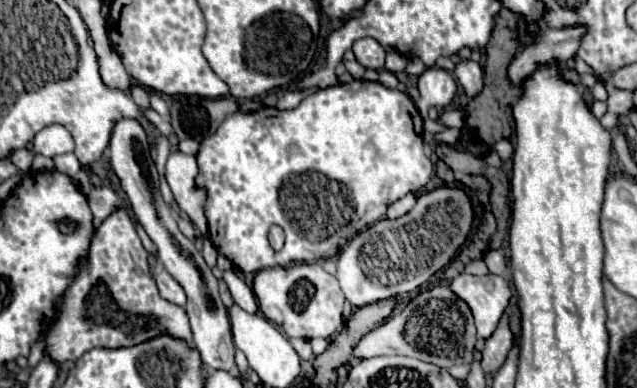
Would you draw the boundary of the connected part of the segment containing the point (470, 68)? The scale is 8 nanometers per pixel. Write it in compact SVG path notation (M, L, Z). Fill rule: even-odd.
M461 62L455 68L455 76L469 98L479 96L483 90L483 70L477 62Z

